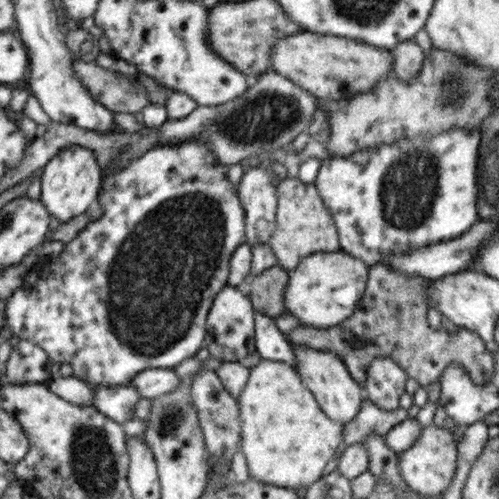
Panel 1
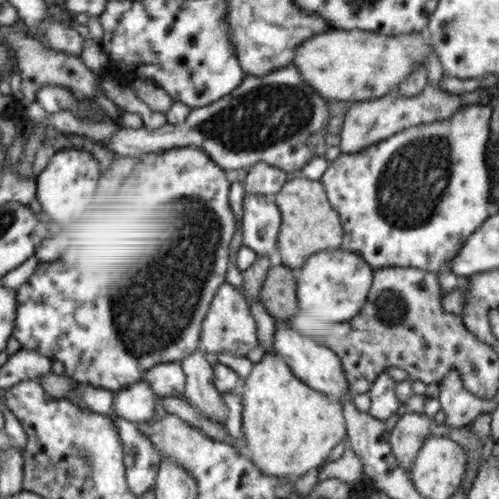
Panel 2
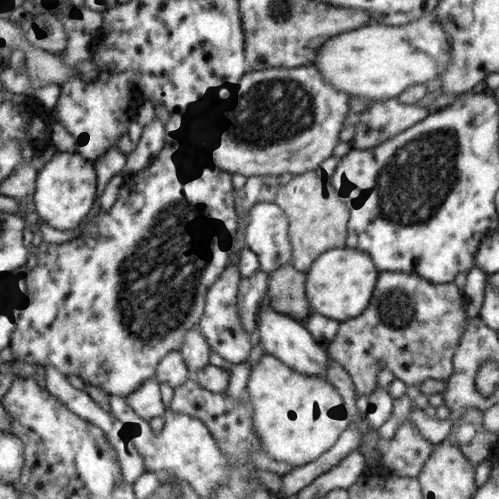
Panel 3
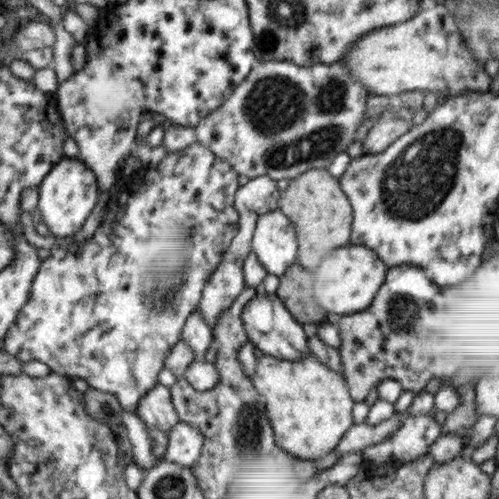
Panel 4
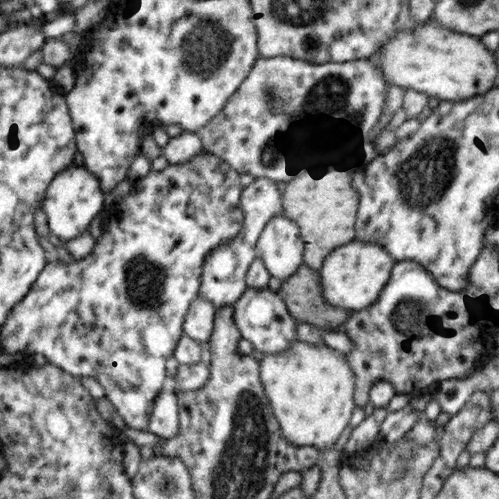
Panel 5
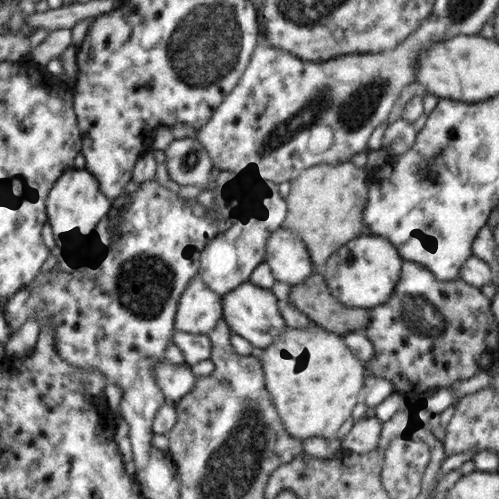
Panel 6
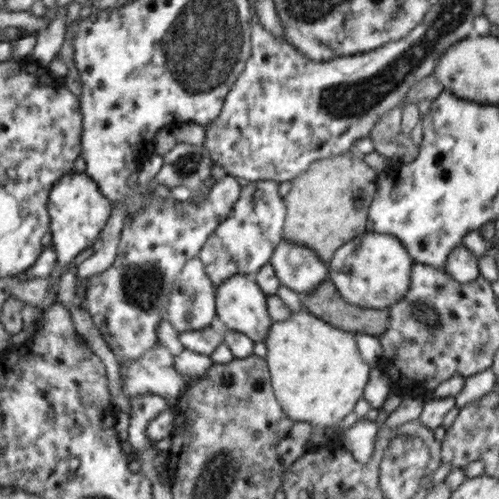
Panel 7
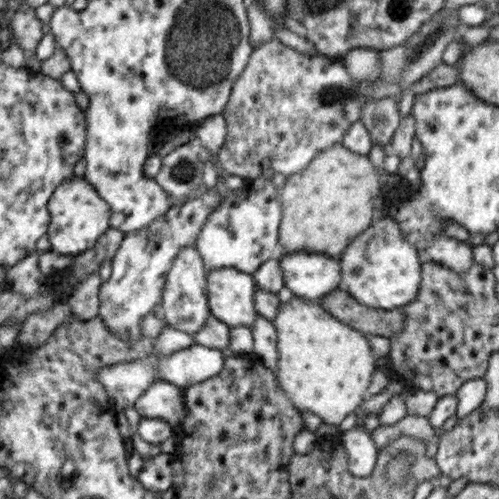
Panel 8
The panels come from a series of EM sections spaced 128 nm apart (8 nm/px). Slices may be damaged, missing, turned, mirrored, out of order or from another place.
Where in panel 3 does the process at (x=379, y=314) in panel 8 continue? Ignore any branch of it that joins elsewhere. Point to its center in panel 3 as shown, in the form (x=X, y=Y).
(x=287, y=295)

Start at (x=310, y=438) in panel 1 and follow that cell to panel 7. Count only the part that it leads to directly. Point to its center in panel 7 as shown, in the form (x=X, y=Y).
(x=317, y=372)

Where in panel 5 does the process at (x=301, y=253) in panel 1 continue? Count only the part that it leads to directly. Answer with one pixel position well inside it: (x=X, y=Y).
(x=323, y=201)

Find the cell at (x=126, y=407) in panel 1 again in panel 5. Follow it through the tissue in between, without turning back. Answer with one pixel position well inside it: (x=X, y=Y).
(x=164, y=422)

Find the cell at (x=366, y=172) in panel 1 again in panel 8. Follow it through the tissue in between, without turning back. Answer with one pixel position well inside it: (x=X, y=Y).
(x=476, y=154)

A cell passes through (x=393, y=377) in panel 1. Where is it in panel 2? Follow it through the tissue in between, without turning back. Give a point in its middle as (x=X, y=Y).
(x=383, y=398)

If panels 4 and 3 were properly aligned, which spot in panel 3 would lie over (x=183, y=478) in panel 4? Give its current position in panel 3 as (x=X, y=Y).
(x=183, y=478)

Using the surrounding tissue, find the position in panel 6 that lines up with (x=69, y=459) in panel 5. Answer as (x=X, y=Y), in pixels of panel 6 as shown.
(x=69, y=459)

